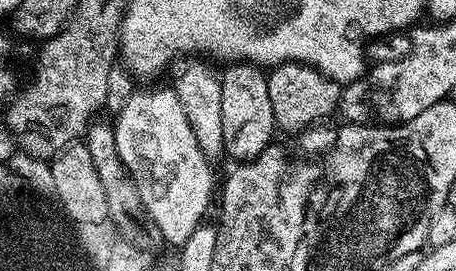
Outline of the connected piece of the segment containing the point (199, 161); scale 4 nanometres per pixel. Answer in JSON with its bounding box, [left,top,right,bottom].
[113,87,217,247]

